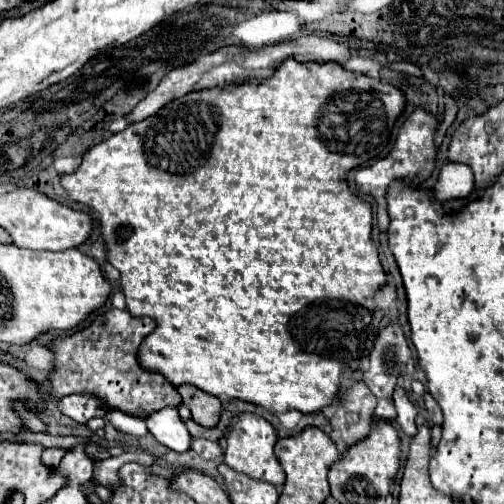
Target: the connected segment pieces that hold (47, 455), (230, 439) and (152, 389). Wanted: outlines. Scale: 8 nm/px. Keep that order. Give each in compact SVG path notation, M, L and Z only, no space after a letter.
M48 448L42 454L42 462L49 469L56 468L67 451L67 449L63 448Z
M245 413L239 415L239 419L235 421L233 429L225 435L227 441L227 449L225 449L225 463L239 471L245 473L253 479L261 479L273 485L283 485L285 483L285 471L279 465L279 459L275 457L275 443L277 443L277 431L259 415L255 413Z
M111 309L97 317L87 329L77 331L53 343L57 369L51 373L51 399L61 399L71 393L93 393L111 409L121 409L135 417L149 417L163 407L179 407L181 395L161 375L139 365L137 351L141 341L157 327L151 317L133 317L129 311Z

